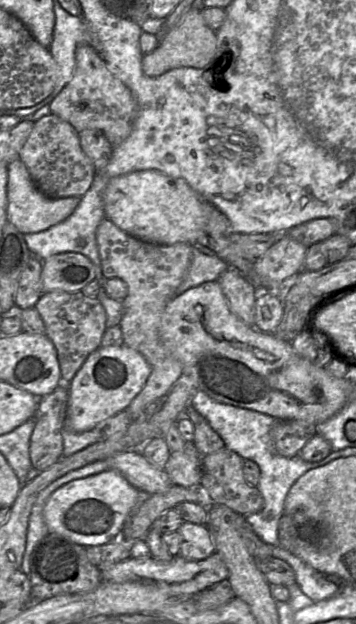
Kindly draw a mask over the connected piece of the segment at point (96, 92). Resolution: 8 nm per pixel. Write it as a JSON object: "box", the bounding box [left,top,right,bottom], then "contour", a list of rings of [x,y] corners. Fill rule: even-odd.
{"box":[49,45,138,147],"contour":[[[78,45],[75,60],[73,78],[49,104],[50,113],[70,123],[78,133],[85,129],[100,130],[116,147],[132,131],[138,111],[136,99],[130,89],[111,74],[102,57],[90,45]]]}

